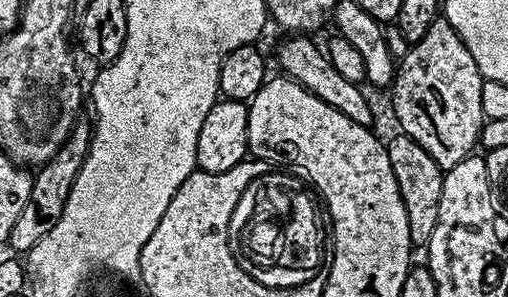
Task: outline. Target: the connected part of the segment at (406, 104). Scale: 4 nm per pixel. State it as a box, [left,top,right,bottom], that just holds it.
[392,16,484,172]

